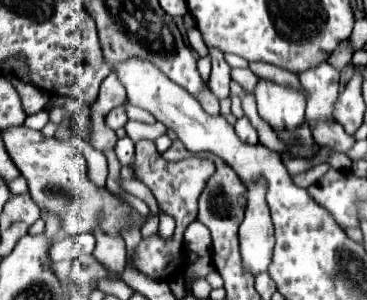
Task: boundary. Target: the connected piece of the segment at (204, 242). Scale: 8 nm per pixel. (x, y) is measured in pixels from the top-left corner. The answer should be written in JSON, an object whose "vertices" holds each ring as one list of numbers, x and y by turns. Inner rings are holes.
{"vertices":[[192,222,186,232,184,232,184,244,190,252,196,252,198,256,206,256,210,254,210,230,200,224,200,222],[196,242,196,244,192,244]]}

